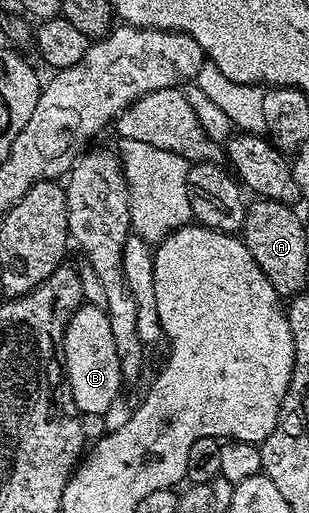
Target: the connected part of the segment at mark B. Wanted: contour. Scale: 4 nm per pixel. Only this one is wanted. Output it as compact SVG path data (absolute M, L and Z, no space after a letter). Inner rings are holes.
M83 303L71 314L62 339L62 359L70 393L79 413L104 415L114 398L121 395L120 386L124 384L120 358L116 354L116 341L112 339L112 326L108 326L105 308Z

